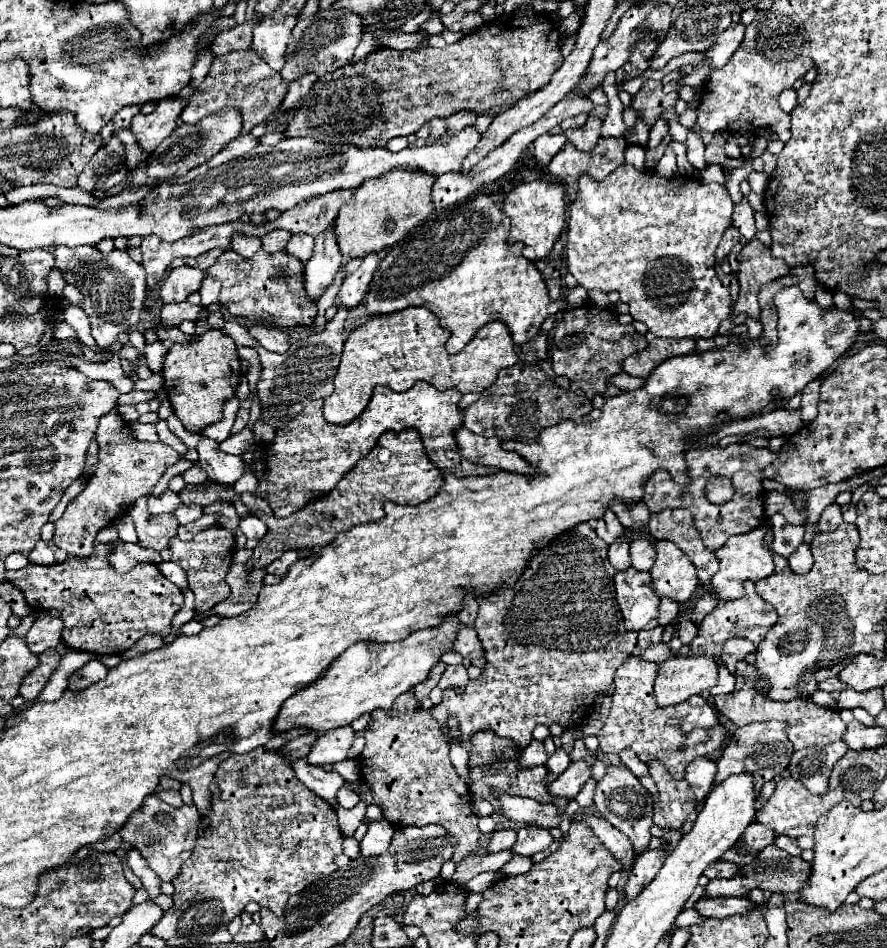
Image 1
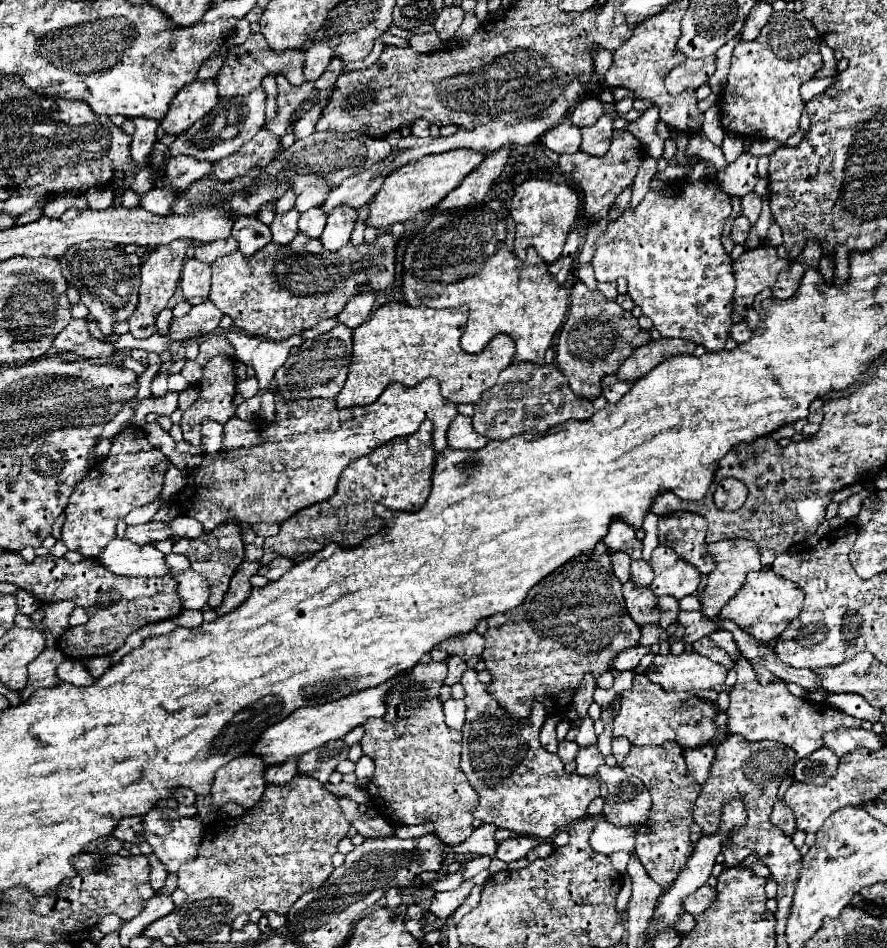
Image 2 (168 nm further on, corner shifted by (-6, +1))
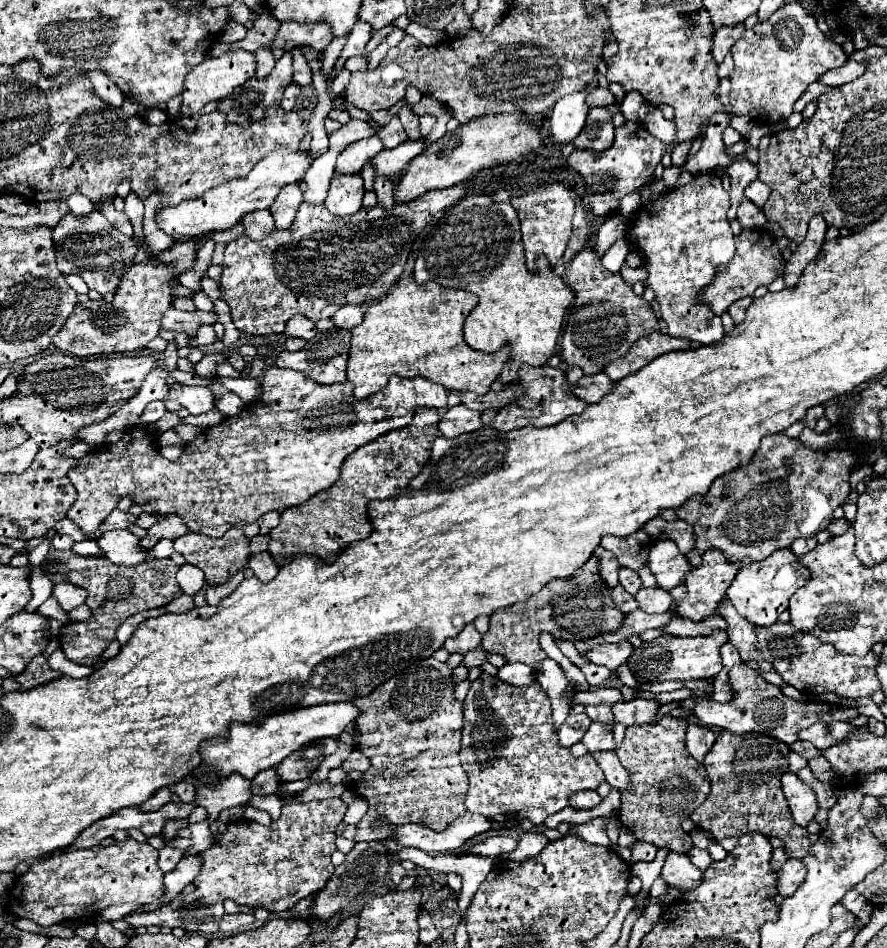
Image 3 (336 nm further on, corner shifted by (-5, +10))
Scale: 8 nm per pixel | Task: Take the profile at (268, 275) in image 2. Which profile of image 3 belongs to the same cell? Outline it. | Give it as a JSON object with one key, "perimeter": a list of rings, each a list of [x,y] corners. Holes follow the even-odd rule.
{"perimeter":[[[472,183],[448,187],[442,191],[428,191],[408,203],[396,201],[390,211],[382,205],[370,209],[362,207],[358,213],[348,217],[332,215],[326,205],[302,203],[290,229],[274,229],[262,241],[252,241],[248,235],[242,235],[226,245],[224,273],[220,279],[220,299],[228,303],[234,325],[248,335],[282,333],[286,321],[296,313],[316,323],[320,319],[334,317],[336,309],[344,305],[362,305],[366,301],[380,299],[400,279],[406,259],[412,251],[412,243],[416,241],[420,231],[432,221],[438,211],[460,201],[466,195],[468,187],[472,187]]]}

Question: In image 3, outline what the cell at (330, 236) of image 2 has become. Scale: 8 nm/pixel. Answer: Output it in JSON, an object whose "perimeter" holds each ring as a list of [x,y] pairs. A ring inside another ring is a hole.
{"perimeter":[[[334,171],[332,187],[328,191],[324,205],[328,207],[330,213],[348,217],[362,207],[362,197],[364,197],[364,187],[362,187],[360,173],[348,175],[348,173]]]}

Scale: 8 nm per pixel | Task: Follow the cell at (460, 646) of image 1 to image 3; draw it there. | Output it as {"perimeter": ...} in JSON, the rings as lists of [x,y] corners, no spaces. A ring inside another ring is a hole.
{"perimeter":[[[466,625],[458,637],[448,639],[444,643],[444,649],[448,653],[460,653],[460,655],[464,655],[464,653],[476,649],[480,645],[480,639],[482,639],[482,635],[476,631],[476,627],[474,625]]]}

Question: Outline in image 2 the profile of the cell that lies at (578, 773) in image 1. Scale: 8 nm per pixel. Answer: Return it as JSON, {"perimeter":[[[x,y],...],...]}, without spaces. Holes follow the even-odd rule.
{"perimeter":[[[589,746],[589,748],[579,748],[577,752],[577,774],[579,776],[585,776],[585,778],[593,778],[597,774],[597,768],[601,764],[605,764],[605,758],[603,754],[597,750],[597,746]]]}

